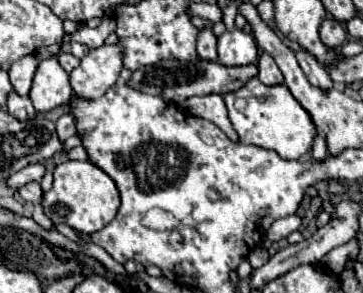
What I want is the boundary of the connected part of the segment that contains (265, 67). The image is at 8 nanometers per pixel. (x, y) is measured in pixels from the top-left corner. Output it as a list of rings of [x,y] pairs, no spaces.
[[[261,53],[259,57],[259,75],[257,79],[263,83],[263,85],[283,85],[285,83],[285,77],[281,75],[277,63],[273,61],[271,55],[265,55]]]

